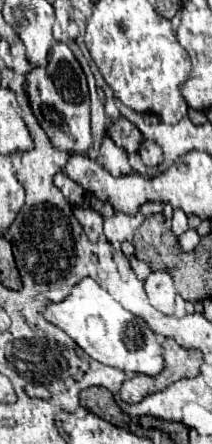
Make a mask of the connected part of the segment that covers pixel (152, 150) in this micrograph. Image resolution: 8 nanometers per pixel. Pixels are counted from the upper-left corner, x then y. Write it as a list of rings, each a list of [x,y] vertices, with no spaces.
[[[144,139],[144,141],[140,143],[138,155],[142,157],[142,161],[144,161],[146,167],[156,167],[156,165],[162,163],[162,149],[160,149],[160,145],[158,145],[156,141]]]

